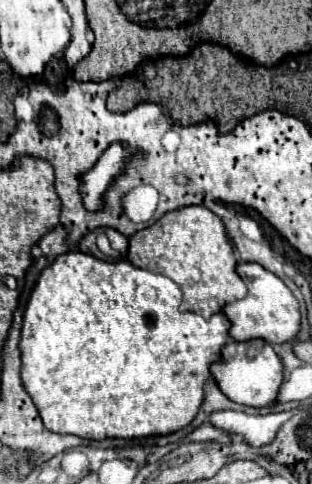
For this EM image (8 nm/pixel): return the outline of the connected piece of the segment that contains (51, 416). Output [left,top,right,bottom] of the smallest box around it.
[21,251,229,439]

